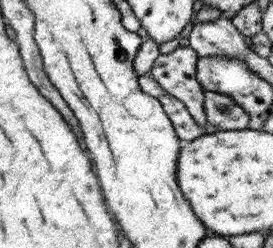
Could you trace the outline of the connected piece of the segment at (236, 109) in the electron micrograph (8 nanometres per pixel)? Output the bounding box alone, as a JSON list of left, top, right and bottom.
[203,90,248,131]

